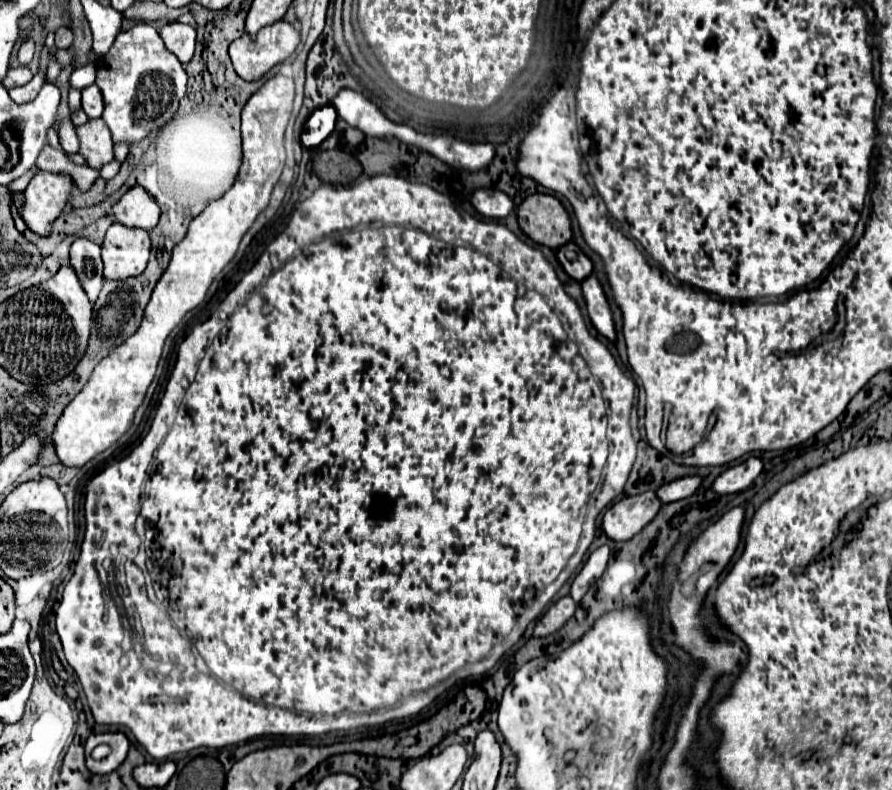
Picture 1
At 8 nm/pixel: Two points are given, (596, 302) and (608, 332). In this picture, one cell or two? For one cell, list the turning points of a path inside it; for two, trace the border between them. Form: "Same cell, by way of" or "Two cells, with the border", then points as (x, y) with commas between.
Same cell, by way of (605, 317)

